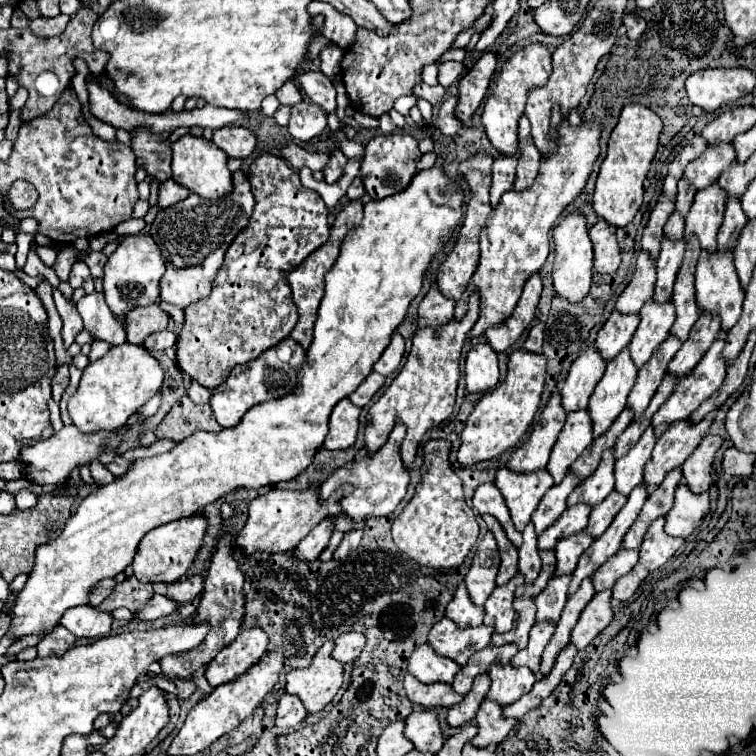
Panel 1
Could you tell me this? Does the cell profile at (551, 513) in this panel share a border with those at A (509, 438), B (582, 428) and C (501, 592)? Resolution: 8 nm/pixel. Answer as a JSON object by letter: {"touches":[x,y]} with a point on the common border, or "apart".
{"A":"apart","B":{"touches":[562,478]},"C":"apart"}

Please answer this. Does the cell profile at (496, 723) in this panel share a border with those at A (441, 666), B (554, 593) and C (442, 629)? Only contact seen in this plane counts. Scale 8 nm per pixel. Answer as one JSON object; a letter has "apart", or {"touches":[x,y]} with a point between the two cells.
{"A":"apart","B":"apart","C":"apart"}

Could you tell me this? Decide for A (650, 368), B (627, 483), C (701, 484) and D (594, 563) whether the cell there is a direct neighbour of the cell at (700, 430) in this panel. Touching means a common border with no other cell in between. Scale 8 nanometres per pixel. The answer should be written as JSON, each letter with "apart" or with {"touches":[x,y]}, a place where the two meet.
{"A":"apart","B":{"touches":[648,459]},"C":{"touches":[693,450]},"D":{"touches":[646,487]}}

